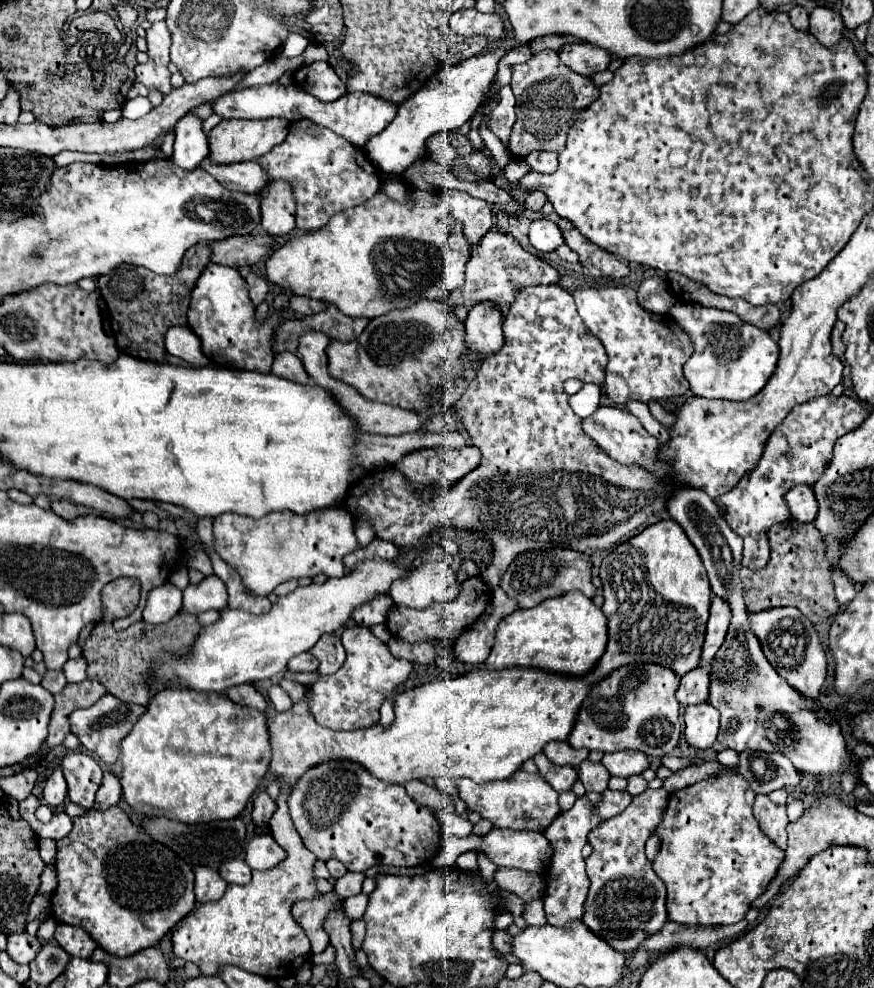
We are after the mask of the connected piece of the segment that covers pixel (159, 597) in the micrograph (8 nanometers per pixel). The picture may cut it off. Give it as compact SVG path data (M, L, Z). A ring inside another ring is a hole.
M167 582L151 590L143 610L143 620L149 624L163 624L169 622L175 614L179 614L179 610L181 610L181 590Z

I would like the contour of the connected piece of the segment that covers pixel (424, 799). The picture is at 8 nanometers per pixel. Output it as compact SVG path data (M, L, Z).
M411 780L411 782L405 782L403 786L415 802L429 806L433 812L439 812L445 806L445 794L441 790L437 790L435 786L429 786L421 780Z

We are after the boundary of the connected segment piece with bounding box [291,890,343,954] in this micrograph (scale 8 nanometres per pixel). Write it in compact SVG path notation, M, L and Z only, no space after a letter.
M335 890L321 894L319 898L313 898L313 900L301 900L293 906L291 914L305 928L311 940L313 954L319 954L327 948L329 936L323 930L323 922L333 910L339 910L339 908L343 908L343 898Z

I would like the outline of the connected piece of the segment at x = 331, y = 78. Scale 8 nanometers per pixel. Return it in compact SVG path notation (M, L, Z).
M313 62L309 66L301 66L293 74L293 84L323 102L333 102L347 92L345 84L327 62Z

